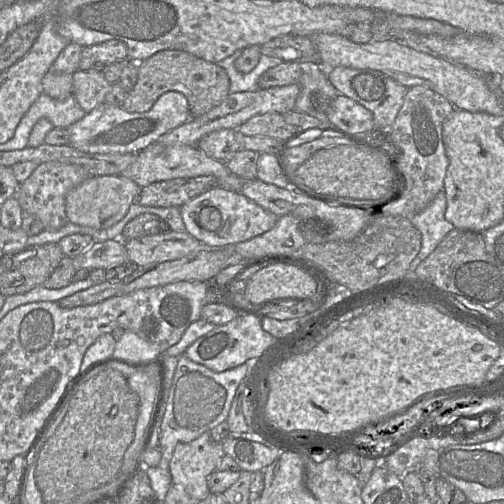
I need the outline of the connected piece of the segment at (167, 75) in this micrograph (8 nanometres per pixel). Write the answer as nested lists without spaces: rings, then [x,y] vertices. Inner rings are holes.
[[[182,50],[159,51],[137,63],[137,70],[136,84],[127,93],[122,105],[129,113],[147,112],[162,94],[177,91],[187,98],[191,117],[199,117],[221,103],[230,93],[230,79],[224,68]]]

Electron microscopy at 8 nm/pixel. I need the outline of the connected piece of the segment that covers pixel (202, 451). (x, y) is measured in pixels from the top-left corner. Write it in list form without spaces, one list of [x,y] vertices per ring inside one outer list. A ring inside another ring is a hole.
[[[207,431],[188,443],[178,443],[169,462],[172,483],[181,484],[195,500],[210,494],[207,477],[225,455],[221,443],[216,443]]]

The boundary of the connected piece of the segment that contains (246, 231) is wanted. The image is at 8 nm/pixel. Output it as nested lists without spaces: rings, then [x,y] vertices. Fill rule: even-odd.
[[[222,187],[211,188],[194,197],[180,207],[180,212],[186,232],[209,248],[223,248],[252,239],[272,229],[279,219],[241,192]]]

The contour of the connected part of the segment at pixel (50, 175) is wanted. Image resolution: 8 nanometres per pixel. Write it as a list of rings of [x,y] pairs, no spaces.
[[[60,162],[42,163],[20,185],[17,193],[18,203],[24,212],[37,217],[42,222],[45,230],[60,230],[69,222],[66,215],[66,196],[68,192],[91,176],[95,175],[91,175],[86,169],[78,165]]]

